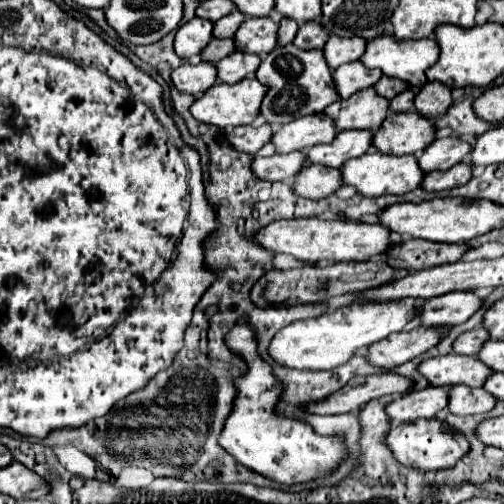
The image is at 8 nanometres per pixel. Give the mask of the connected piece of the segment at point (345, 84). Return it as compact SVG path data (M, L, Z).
M354 61L354 63L346 63L342 67L338 67L334 73L334 83L338 89L340 99L350 97L352 93L372 87L376 85L376 81L382 77L380 69L368 69L362 65L362 61Z

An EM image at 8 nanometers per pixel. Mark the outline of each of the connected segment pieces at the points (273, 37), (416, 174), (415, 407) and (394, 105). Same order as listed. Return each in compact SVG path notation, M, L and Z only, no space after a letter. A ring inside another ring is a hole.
M248 17L234 35L238 51L270 53L278 47L278 23L270 17Z
M366 153L358 159L346 161L342 167L344 183L358 189L358 193L366 197L380 197L380 195L404 195L418 189L424 181L424 171L418 167L418 159L414 155L384 155L384 153Z
M426 387L422 391L410 391L388 405L388 415L394 421L414 421L418 417L438 417L448 407L446 387Z
M406 89L402 91L400 95L396 95L392 101L390 101L390 109L392 111L414 111L414 91L412 89Z

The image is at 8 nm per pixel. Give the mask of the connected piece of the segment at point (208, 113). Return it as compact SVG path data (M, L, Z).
M246 77L240 83L228 85L222 81L216 81L208 91L204 91L194 105L190 107L192 115L202 121L202 123L210 123L210 125L218 125L218 127L238 127L238 125L250 125L258 113L260 113L260 105L266 97L266 85L262 85L258 79L254 77Z

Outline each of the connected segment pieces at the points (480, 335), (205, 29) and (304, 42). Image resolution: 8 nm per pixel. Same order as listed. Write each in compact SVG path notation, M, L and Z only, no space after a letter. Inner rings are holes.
M480 327L480 329L474 329L474 331L468 331L464 335L460 335L454 343L454 353L460 353L460 355L476 355L482 345L490 341L490 333Z
M194 17L192 21L184 23L178 29L176 39L174 39L176 53L184 59L196 53L202 53L204 47L212 41L212 29L214 29L214 23L210 23L208 19L200 19L200 17Z
M308 21L298 29L294 45L298 45L300 49L322 49L328 37L330 33L324 29L324 25L320 25L318 21Z

